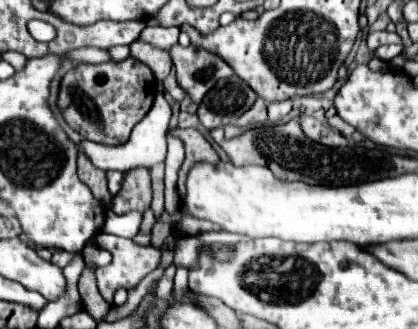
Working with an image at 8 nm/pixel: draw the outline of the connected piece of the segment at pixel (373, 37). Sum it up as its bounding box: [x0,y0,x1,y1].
[366,31,402,53]

